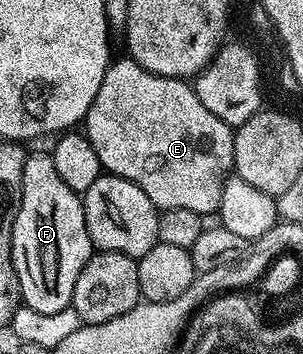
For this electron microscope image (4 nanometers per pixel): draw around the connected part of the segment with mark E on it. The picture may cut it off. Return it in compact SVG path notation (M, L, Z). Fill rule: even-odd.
M132 57L114 60L103 75L99 95L87 111L83 122L85 138L95 147L99 163L106 174L134 181L158 210L187 207L202 215L216 214L221 208L223 187L233 173L234 130L223 119L211 115L188 80L149 73Z

